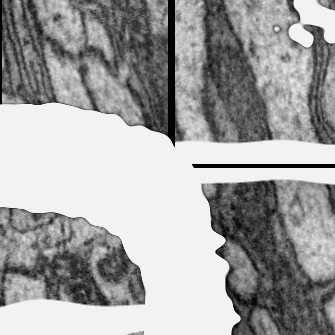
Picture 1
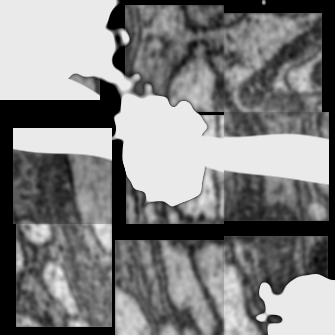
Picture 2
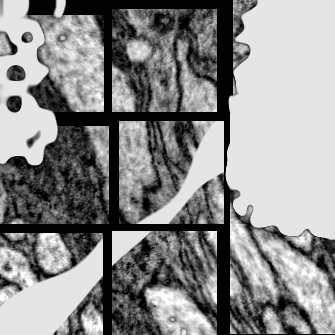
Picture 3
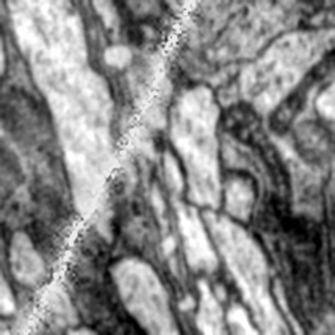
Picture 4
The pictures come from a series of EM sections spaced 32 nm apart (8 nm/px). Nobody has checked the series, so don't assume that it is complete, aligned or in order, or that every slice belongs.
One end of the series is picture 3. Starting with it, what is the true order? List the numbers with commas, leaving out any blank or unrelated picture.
3, 4, 2, 1

